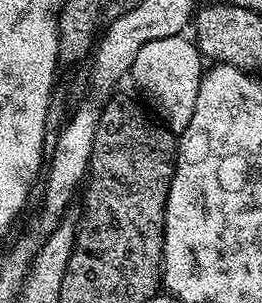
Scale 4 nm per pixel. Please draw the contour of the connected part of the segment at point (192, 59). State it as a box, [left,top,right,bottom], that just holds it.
[131,35,203,134]

